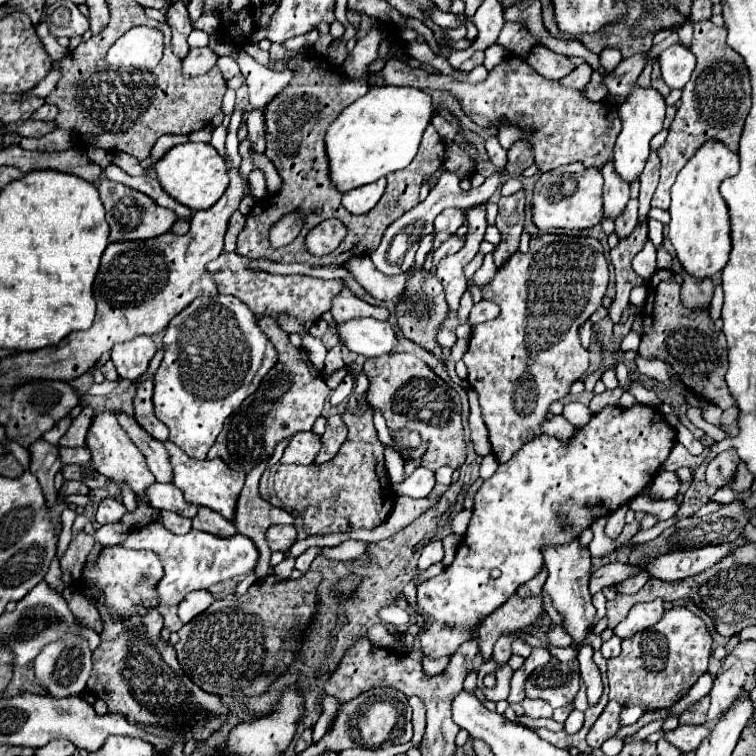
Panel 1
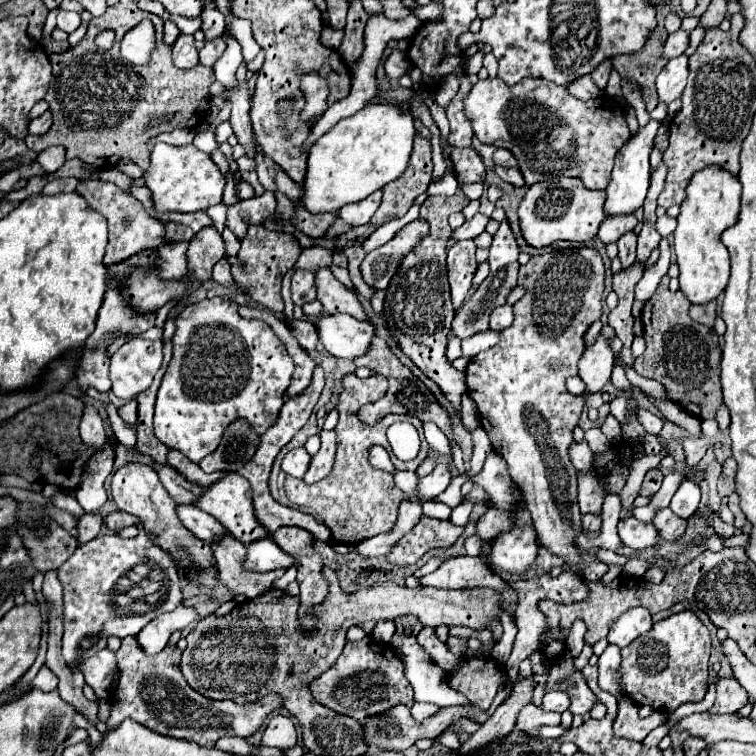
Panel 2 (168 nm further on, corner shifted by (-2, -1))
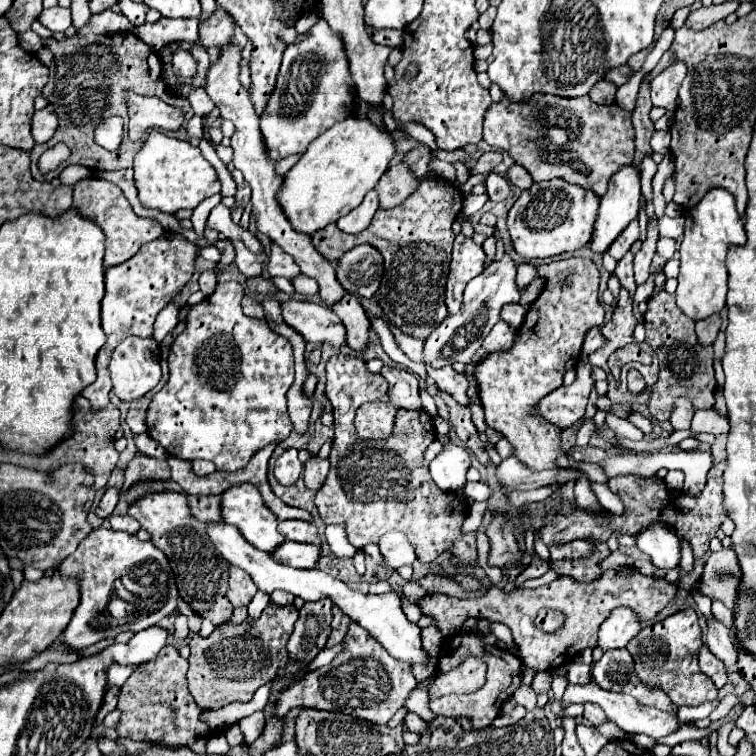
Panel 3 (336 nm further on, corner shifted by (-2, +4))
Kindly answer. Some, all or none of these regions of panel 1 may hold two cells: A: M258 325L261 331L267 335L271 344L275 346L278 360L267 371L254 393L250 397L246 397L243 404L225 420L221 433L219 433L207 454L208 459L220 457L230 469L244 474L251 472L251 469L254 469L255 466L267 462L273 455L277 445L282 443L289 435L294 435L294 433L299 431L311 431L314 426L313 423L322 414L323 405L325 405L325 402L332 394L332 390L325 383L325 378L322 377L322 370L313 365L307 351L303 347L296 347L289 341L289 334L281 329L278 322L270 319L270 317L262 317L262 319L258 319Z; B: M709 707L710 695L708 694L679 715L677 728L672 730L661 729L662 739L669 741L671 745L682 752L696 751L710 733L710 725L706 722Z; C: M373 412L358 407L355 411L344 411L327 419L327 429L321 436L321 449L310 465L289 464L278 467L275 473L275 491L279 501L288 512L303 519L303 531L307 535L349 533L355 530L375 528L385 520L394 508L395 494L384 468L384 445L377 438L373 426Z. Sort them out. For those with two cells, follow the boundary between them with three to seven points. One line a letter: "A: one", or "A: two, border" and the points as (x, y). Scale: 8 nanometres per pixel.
A: one
B: two, border (706, 723), (692, 724), (679, 724)
C: two, border (342, 414), (341, 418), (347, 427), (345, 439), (332, 457), (325, 462), (314, 463)

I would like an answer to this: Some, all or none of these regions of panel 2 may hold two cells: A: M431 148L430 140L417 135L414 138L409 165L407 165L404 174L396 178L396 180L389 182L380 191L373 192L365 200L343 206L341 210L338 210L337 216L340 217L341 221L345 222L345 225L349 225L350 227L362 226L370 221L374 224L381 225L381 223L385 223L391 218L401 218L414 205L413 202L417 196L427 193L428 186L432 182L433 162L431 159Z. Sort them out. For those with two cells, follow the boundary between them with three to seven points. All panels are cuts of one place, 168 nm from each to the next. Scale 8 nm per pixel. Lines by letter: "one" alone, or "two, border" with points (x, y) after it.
A: two, border (380, 190), (380, 203), (371, 217), (372, 220)

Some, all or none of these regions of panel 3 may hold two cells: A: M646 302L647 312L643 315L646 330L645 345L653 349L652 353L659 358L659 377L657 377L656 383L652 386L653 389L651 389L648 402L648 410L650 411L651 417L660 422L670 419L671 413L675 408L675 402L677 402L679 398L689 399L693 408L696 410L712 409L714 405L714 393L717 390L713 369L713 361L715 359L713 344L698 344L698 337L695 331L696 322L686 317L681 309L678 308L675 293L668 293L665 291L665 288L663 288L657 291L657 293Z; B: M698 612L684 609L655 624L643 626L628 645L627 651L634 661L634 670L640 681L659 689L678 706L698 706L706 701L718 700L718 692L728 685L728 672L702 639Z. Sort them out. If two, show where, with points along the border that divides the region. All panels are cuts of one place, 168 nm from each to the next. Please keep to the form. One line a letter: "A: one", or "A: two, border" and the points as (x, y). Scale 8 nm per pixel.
A: one
B: two, border (704, 644), (697, 654), (699, 667), (716, 686), (718, 691)

